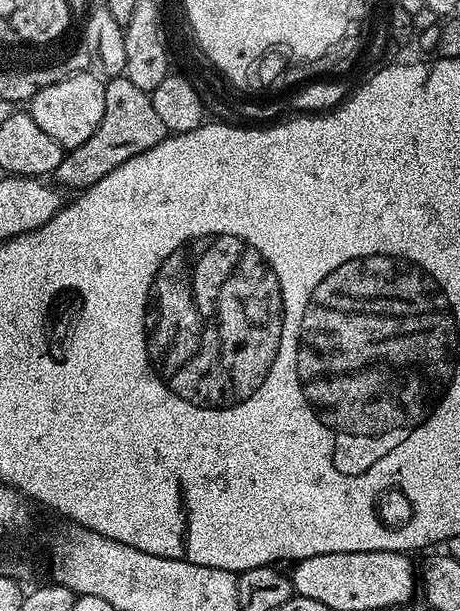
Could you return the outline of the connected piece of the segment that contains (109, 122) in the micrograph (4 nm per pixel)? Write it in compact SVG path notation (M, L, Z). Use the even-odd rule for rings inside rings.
M124 75L108 78L105 81L103 95L103 119L99 119L99 127L91 131L91 139L87 139L87 143L79 143L79 147L66 152L63 163L59 163L55 174L55 181L58 181L56 184L62 190L89 189L96 181L103 179L103 175L127 163L127 159L148 149L157 148L166 140L165 137L167 137L167 131L163 127L163 119L155 115L152 96L139 91L139 87L135 87L135 83L131 83L131 79L127 79Z

